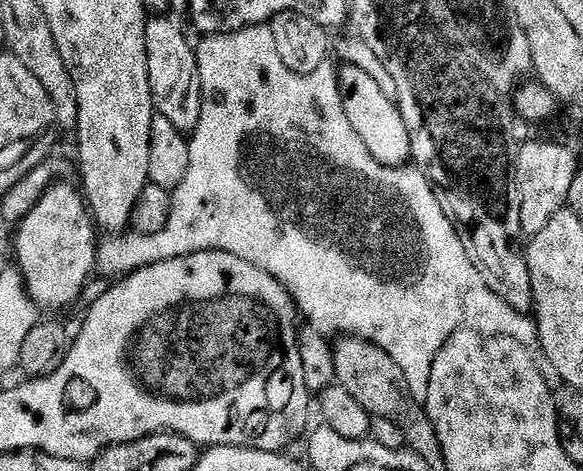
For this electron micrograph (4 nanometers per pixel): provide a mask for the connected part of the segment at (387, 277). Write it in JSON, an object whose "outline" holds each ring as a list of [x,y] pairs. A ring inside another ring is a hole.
{"outline":[[[253,24],[240,28],[236,32],[208,34],[196,48],[196,61],[200,82],[207,95],[204,98],[202,114],[198,118],[198,126],[190,133],[188,149],[190,150],[190,166],[186,169],[186,178],[172,192],[172,209],[170,222],[166,222],[166,230],[158,234],[138,235],[129,231],[114,234],[97,245],[96,270],[104,276],[120,278],[143,268],[146,264],[157,264],[163,260],[173,260],[189,256],[195,252],[225,252],[240,256],[246,262],[266,270],[276,281],[288,291],[296,302],[297,309],[309,316],[313,325],[327,334],[351,334],[370,338],[377,344],[406,374],[408,389],[414,399],[423,402],[426,390],[430,388],[430,370],[434,358],[438,358],[438,350],[446,346],[446,342],[456,332],[464,329],[479,332],[481,336],[505,336],[522,342],[530,350],[540,347],[540,336],[536,333],[536,321],[531,315],[514,310],[490,288],[484,273],[476,267],[469,245],[460,237],[461,229],[448,215],[437,189],[424,177],[423,172],[415,166],[391,168],[378,162],[366,150],[366,142],[358,138],[354,126],[350,126],[350,118],[344,116],[344,107],[340,101],[340,78],[337,65],[326,62],[313,72],[291,72],[282,62],[282,54],[278,54],[278,42],[274,42],[271,27]]]}

